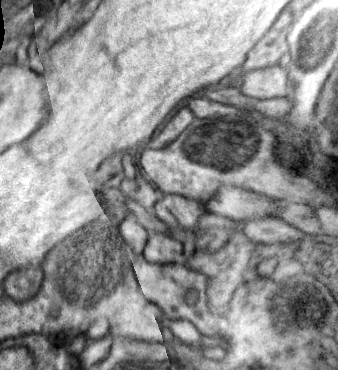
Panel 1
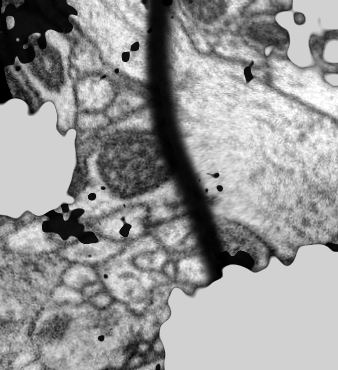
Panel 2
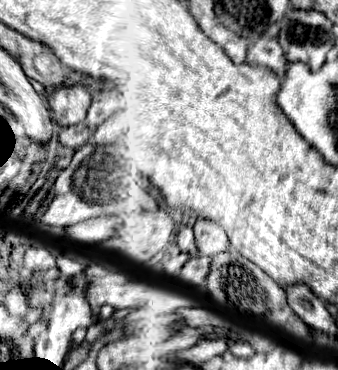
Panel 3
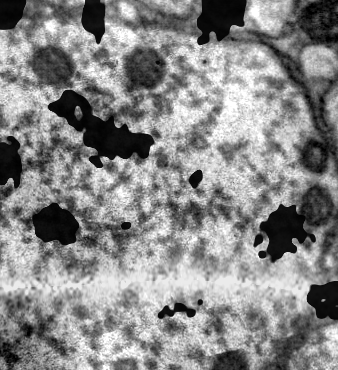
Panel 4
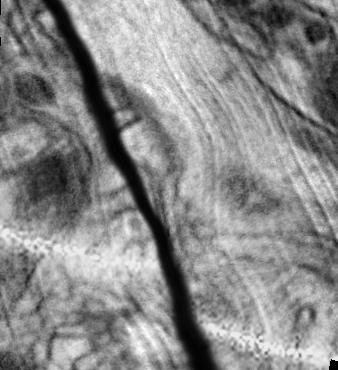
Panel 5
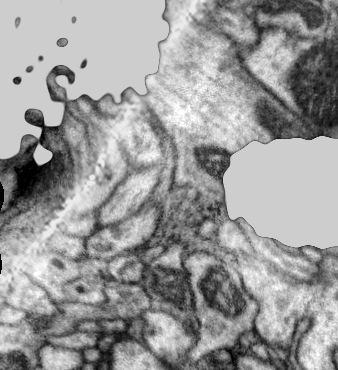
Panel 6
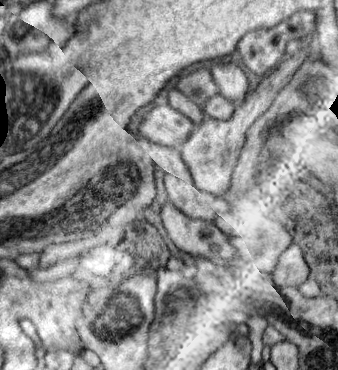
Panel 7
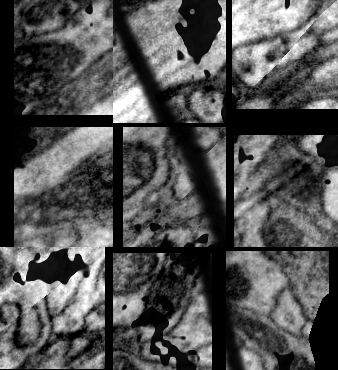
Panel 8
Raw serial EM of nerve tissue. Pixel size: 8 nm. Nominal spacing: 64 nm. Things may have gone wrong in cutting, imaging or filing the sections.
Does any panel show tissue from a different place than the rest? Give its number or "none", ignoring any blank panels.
4

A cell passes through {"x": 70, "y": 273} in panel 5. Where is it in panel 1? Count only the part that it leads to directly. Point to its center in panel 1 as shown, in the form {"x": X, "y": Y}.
{"x": 226, "y": 268}

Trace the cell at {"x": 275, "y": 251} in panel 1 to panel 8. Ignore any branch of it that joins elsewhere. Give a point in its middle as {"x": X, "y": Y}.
{"x": 288, "y": 316}

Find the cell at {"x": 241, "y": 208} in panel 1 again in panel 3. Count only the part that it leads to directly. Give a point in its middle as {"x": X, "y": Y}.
{"x": 96, "y": 229}

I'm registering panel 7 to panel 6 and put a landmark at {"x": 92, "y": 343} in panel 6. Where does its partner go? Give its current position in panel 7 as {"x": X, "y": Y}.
{"x": 264, "y": 339}

